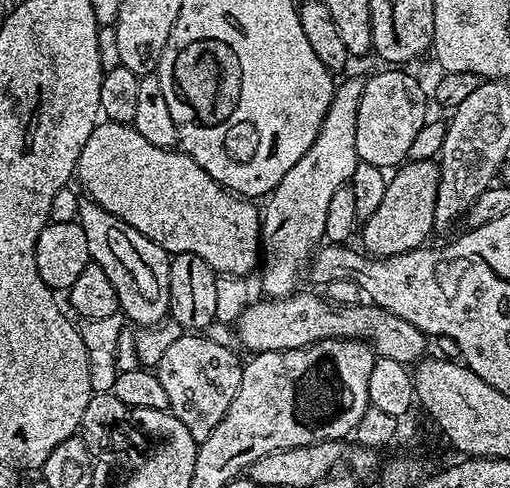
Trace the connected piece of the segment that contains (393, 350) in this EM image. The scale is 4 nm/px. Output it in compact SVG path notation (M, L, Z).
M303 290L293 293L289 297L263 298L261 302L252 301L237 321L239 336L244 346L249 349L247 351L253 354L286 352L289 349L305 348L307 345L315 344L321 340L364 339L368 340L377 356L392 358L406 366L418 363L426 357L429 338L424 332L413 326L411 322L406 322L398 315L391 314L390 311L385 311L381 307L367 302L359 303L355 307L345 305L335 307L320 295L317 296Z

